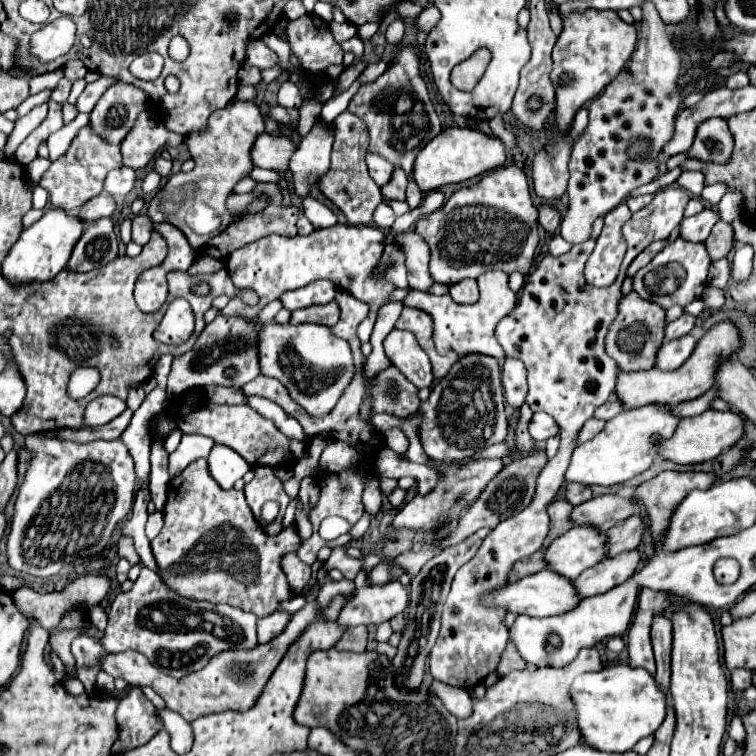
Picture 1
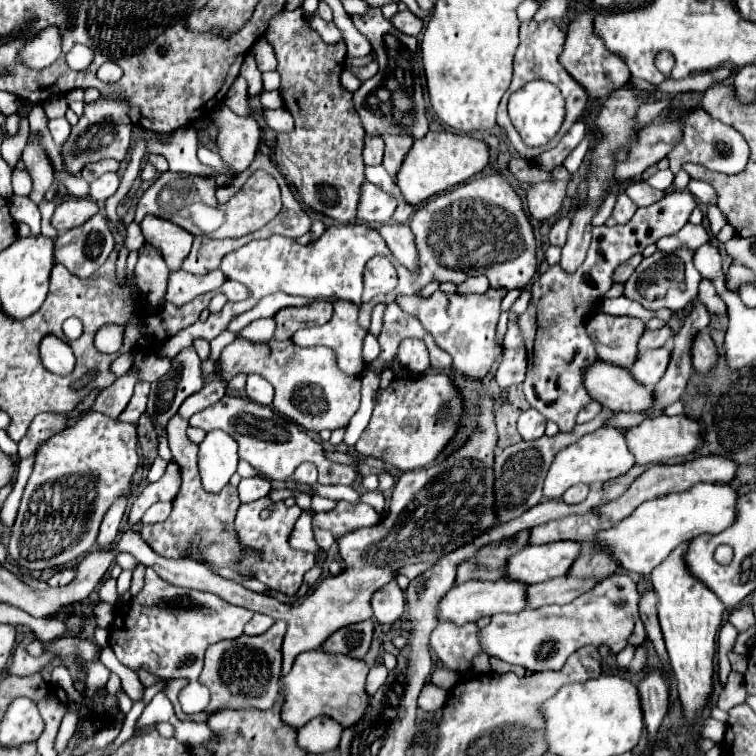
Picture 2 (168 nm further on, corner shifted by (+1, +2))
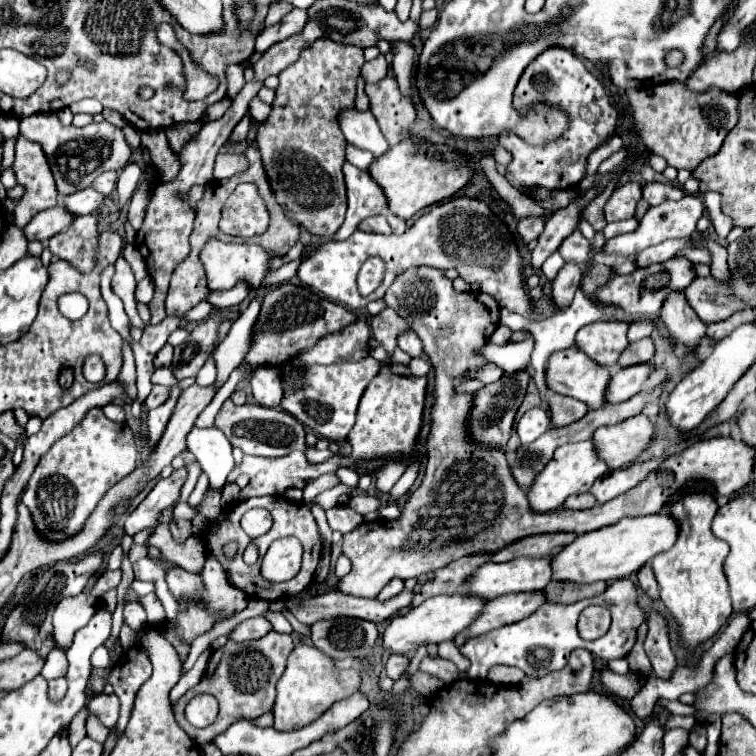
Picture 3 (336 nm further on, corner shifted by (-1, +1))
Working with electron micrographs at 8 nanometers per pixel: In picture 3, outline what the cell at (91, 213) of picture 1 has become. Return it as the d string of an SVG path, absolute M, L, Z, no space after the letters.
M54 206L54 208L48 208L44 212L38 212L26 226L24 226L24 236L28 242L32 240L48 240L52 238L56 232L62 232L74 218L68 216L68 212L64 212L64 208Z

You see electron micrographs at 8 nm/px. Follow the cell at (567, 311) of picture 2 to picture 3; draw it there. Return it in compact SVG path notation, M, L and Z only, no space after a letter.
M686 194L682 200L666 200L664 204L658 204L658 206L652 206L644 218L640 220L640 226L636 232L630 232L630 234L622 234L622 236L616 236L612 240L606 242L604 246L604 254L618 254L618 256L624 256L624 258L630 258L634 256L636 252L648 248L648 246L654 246L654 244L660 244L662 240L668 240L668 238L686 238L686 236L692 236L696 232L696 222L700 220L700 216L704 214L704 204L700 198L692 196L692 194Z

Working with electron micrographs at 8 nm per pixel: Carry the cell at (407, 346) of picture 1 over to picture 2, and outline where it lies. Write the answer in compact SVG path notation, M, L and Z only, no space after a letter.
M404 339L398 347L396 359L400 361L400 365L414 373L414 375L424 375L430 369L430 357L428 357L428 349L422 343L422 339Z

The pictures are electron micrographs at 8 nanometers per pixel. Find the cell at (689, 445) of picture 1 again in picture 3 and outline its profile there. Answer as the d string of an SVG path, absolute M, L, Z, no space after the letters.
M638 414L620 424L598 428L592 442L600 460L604 460L610 470L616 470L636 460L652 434L654 424L644 414Z

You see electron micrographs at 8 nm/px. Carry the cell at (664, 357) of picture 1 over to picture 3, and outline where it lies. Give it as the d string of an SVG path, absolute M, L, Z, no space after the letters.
M638 364L632 368L620 368L612 374L606 388L606 404L620 404L640 392L640 384L650 376L650 366Z

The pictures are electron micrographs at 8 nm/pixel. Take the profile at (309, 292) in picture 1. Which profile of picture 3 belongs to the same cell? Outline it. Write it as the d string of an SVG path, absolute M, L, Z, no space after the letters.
M210 358L210 360L204 364L204 368L198 372L196 384L198 384L198 386L210 386L214 380L216 380L216 366L214 366L214 360Z

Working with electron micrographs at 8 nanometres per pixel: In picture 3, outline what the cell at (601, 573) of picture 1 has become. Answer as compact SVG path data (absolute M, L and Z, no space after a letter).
M524 592L524 594L506 594L500 596L496 600L490 600L484 610L480 612L480 616L462 632L458 632L454 636L454 644L460 648L462 644L466 644L470 638L482 636L490 630L496 630L500 626L518 622L522 618L528 618L536 608L540 608L544 604L544 596L540 596L540 592Z

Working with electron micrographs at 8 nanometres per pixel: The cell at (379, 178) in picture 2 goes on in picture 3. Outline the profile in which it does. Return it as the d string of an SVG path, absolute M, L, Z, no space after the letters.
M348 144L348 148L346 148L346 160L348 160L350 164L358 166L358 168L364 166L364 170L368 170L368 164L372 164L374 156L372 156L372 152L368 152L368 150L362 150L362 148L356 148L354 144Z

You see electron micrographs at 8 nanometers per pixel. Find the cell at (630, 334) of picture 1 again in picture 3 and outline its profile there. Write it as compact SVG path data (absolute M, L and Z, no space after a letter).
M592 322L578 330L576 346L584 350L596 364L614 366L628 346L626 322Z

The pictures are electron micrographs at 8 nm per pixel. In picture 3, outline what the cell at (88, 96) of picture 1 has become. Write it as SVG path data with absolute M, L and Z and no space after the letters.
M84 99L79 101L77 107L74 109L80 113L95 115L101 113L103 110L102 104L95 99Z

